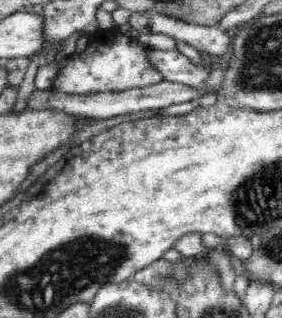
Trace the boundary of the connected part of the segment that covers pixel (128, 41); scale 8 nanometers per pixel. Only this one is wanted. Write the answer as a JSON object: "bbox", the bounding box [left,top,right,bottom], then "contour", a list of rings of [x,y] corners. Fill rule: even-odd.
{"bbox":[55,29,164,94],"contour":[[[97,29],[87,36],[85,51],[66,61],[57,75],[55,89],[69,94],[119,92],[164,81],[161,72],[149,62],[150,49],[140,45],[135,38],[126,37],[119,29]]]}

